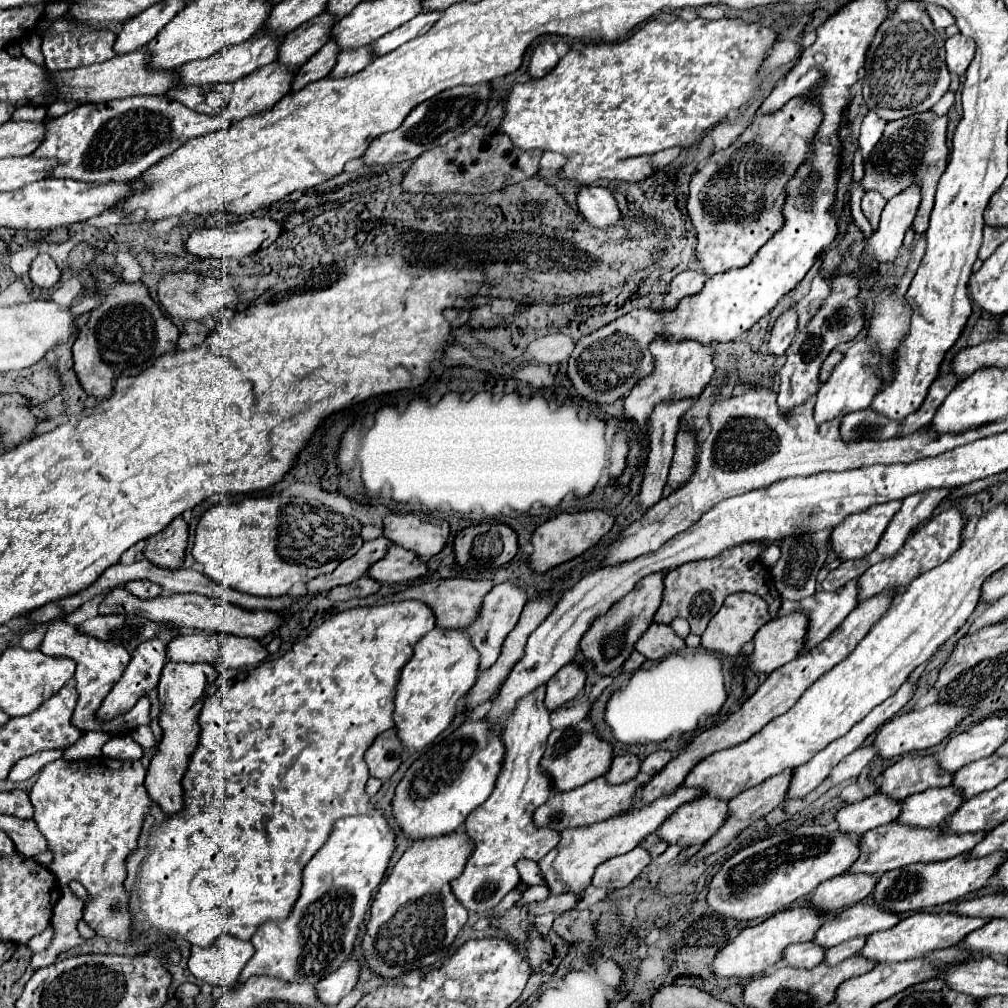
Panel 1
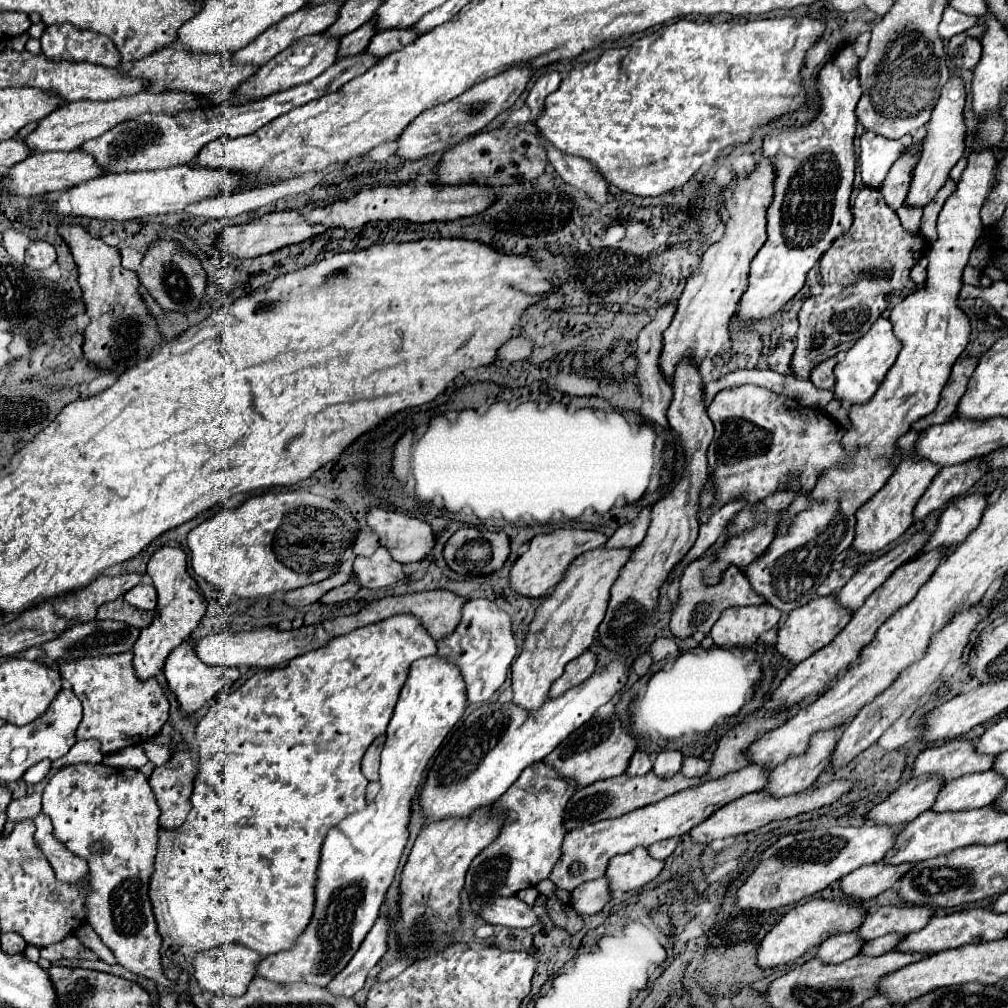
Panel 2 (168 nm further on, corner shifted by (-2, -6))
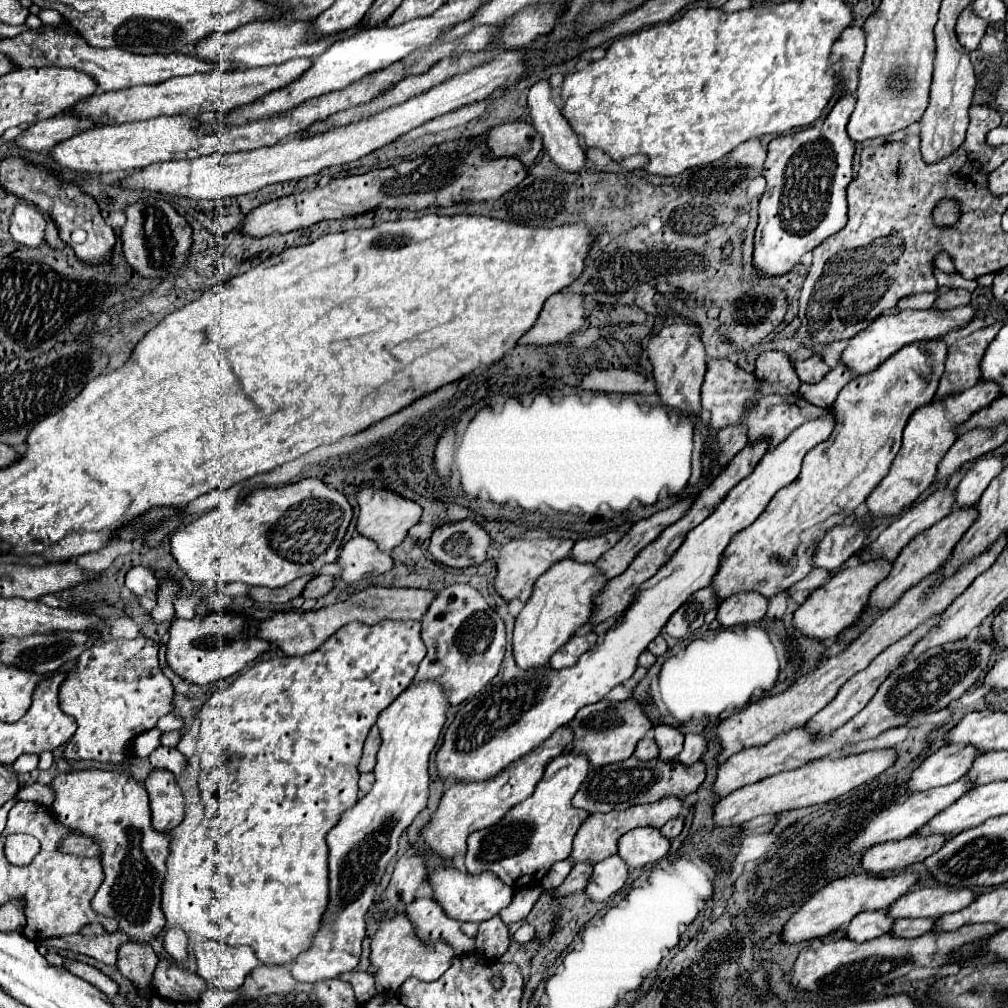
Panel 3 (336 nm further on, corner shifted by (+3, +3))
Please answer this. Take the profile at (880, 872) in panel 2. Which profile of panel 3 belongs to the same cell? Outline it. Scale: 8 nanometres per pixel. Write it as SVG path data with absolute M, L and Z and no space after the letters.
M910 834L902 840L888 840L882 844L872 846L864 858L862 858L862 868L870 874L884 874L884 872L900 872L910 864L922 862L938 848L944 846L944 842L950 836L944 834L930 834L930 836L920 836L920 834Z

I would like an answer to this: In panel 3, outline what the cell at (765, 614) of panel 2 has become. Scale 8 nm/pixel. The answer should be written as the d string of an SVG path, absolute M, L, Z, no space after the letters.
M740 592L720 602L718 620L722 626L754 624L764 618L768 610L768 600L756 592Z

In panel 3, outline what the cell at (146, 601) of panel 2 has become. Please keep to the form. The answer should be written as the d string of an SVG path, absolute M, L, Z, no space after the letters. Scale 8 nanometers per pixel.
M134 566L126 574L126 588L132 590L144 608L152 610L156 606L156 592L158 592L158 578L146 566Z

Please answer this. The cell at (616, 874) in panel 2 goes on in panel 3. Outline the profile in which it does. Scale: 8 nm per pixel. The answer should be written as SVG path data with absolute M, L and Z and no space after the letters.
M634 828L624 834L618 842L618 854L626 860L628 868L638 868L648 862L656 862L666 856L670 848L670 840L660 834L658 828Z

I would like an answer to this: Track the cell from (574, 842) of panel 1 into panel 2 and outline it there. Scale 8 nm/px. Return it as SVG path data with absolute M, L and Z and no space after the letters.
M747 765L741 771L733 771L719 779L705 781L697 787L677 791L653 805L635 809L617 819L605 819L605 821L591 823L581 829L573 829L563 839L563 855L557 861L557 865L553 867L549 879L557 885L557 889L563 889L563 891L573 891L577 885L581 885L585 881L599 879L605 875L605 869L607 869L607 863L611 857L629 853L639 845L649 847L651 843L657 843L663 839L683 837L689 829L699 825L705 817L709 817L713 811L727 805L729 801L743 797L747 793L753 793L753 791L761 791L767 783L767 775L769 773L763 767Z

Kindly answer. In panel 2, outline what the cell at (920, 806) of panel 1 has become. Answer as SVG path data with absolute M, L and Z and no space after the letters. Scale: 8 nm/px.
M991 771L955 779L937 793L931 811L945 813L945 811L967 811L975 807L987 807L991 799L999 795L1005 783L1007 783L1005 779L997 779L997 775L991 775Z

